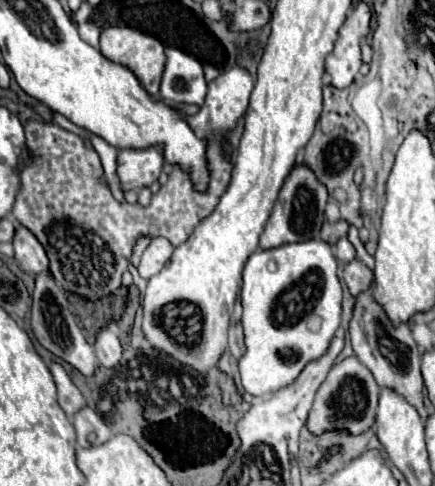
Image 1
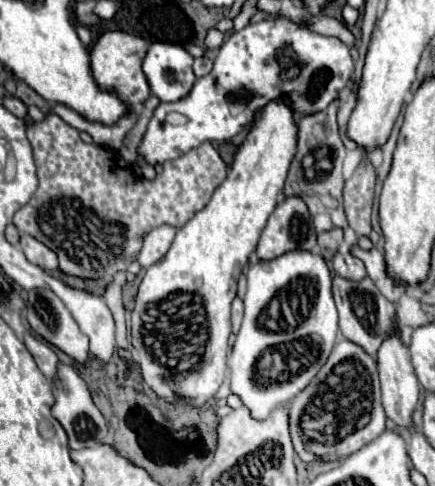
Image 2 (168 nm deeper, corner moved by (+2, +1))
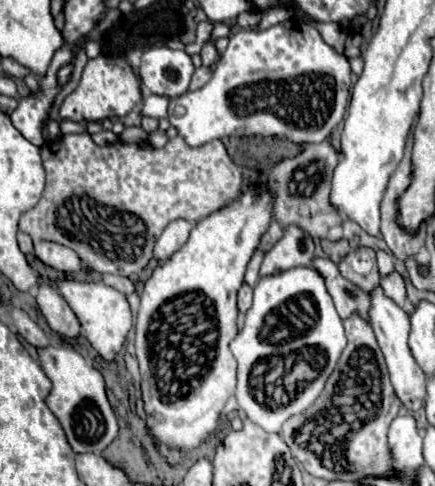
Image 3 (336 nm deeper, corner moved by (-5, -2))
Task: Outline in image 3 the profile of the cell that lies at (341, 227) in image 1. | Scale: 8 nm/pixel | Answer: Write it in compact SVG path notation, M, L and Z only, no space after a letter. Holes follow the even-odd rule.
M321 240L321 246L323 246L323 252L325 252L325 254L335 262L335 264L339 264L339 262L347 256L347 252L351 250L347 240L337 240L337 242Z

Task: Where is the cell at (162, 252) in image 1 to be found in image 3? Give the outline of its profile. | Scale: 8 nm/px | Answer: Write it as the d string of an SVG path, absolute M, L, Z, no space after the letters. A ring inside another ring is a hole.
M173 220L163 230L163 234L157 238L155 258L157 260L167 260L173 252L177 252L187 242L191 228L193 228L193 224L187 222L187 220Z

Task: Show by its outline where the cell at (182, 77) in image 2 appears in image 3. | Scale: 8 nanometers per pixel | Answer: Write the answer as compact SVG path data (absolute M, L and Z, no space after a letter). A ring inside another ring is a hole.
M161 46L143 54L139 78L151 94L175 98L187 92L193 70L193 62L185 50Z

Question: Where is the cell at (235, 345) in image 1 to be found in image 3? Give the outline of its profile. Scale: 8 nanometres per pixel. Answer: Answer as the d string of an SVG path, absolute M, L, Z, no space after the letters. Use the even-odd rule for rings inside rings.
M243 282L243 286L239 288L239 296L237 296L239 310L241 312L247 312L251 308L251 300L253 300L253 288L247 282Z

